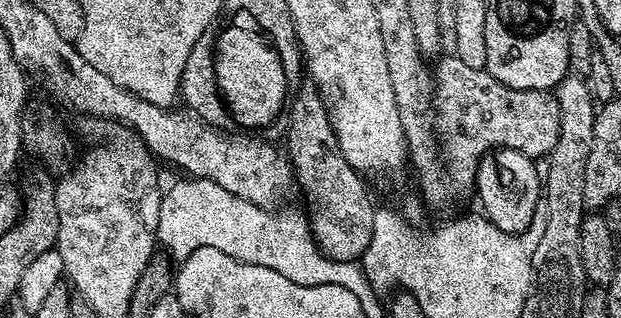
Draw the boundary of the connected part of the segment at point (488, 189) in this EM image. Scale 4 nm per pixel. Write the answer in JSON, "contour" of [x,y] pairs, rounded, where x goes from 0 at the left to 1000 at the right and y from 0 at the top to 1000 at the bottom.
{"contour":[[[802,469],[795,481],[797,516],[771,519],[768,557],[770,626],[778,626],[776,664],[786,692],[815,730],[844,730],[855,708],[865,635],[871,623],[871,541],[862,531],[863,506],[842,478]]]}

